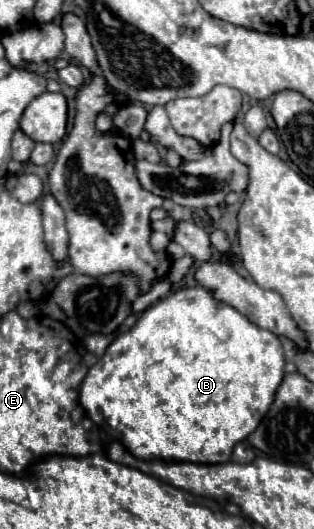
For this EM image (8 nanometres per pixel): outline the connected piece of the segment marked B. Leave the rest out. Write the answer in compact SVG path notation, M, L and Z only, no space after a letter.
M182 287L174 293L170 293L168 297L152 303L136 321L136 325L126 331L120 333L114 339L114 357L110 353L106 353L94 367L90 367L84 383L82 383L82 391L80 391L80 405L86 409L88 417L96 423L96 425L104 425L106 431L112 433L114 439L118 439L134 457L144 459L144 461L152 461L152 459L166 459L166 461L192 461L192 463L226 463L230 461L232 449L238 441L246 439L262 421L262 417L268 413L272 401L274 401L274 393L282 383L284 377L284 365L286 365L286 357L284 357L284 349L280 339L266 331L256 327L248 317L240 315L234 307L230 307L224 301L214 299L210 289L202 289L198 287Z

